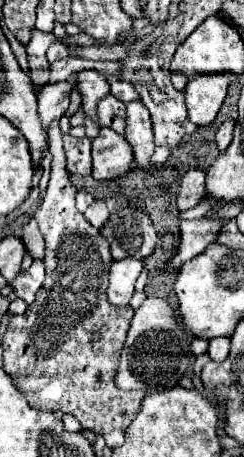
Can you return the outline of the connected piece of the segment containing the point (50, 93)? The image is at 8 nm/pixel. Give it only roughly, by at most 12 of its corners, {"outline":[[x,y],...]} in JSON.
{"outline":[[75,76],[37,90],[39,120],[47,134],[51,122],[69,108]]}

